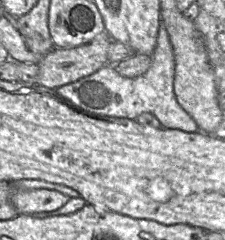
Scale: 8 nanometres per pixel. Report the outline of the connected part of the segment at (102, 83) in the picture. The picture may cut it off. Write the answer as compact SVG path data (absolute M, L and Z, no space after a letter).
M164 24L160 25L157 44L148 71L135 78L120 75L114 65L104 65L95 73L76 82L58 87L56 93L83 109L100 115L136 119L140 114L153 114L165 129L198 132L195 120L180 106L174 93L175 58Z

